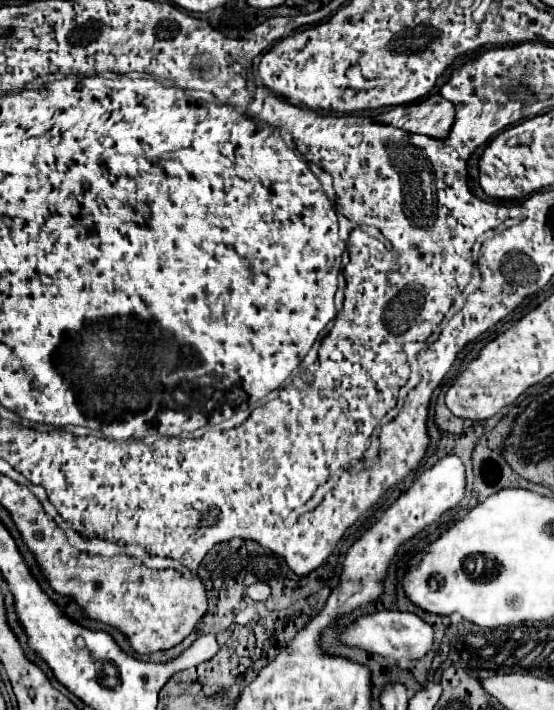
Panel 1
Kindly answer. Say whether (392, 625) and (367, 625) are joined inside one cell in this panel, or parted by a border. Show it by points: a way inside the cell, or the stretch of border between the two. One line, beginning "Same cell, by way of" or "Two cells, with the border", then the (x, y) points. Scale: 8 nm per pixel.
Same cell, by way of (379, 634)

